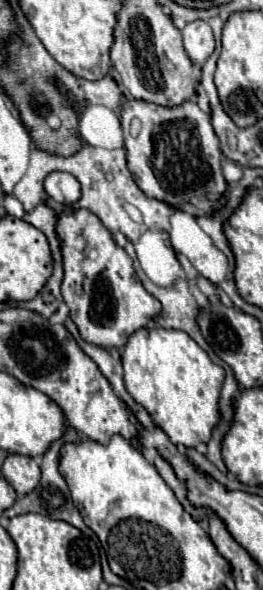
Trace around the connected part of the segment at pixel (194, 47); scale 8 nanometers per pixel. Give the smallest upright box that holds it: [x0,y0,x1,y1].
[181,21,215,65]

